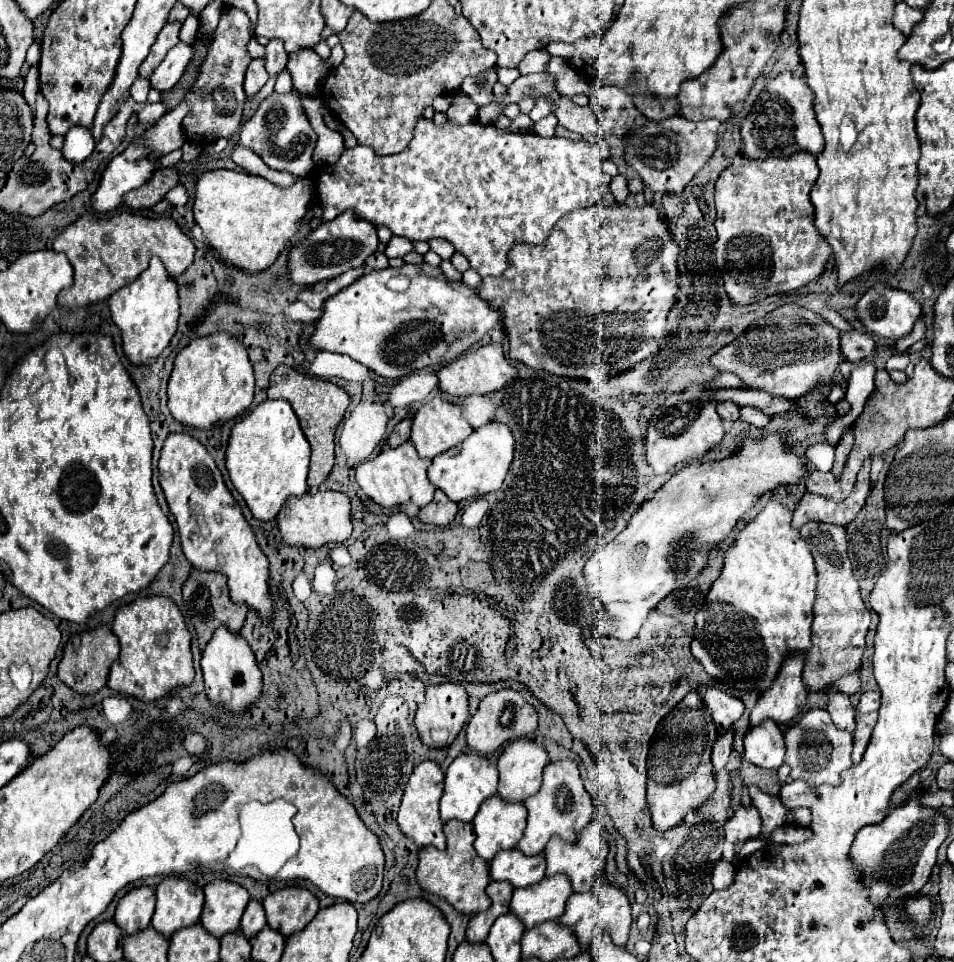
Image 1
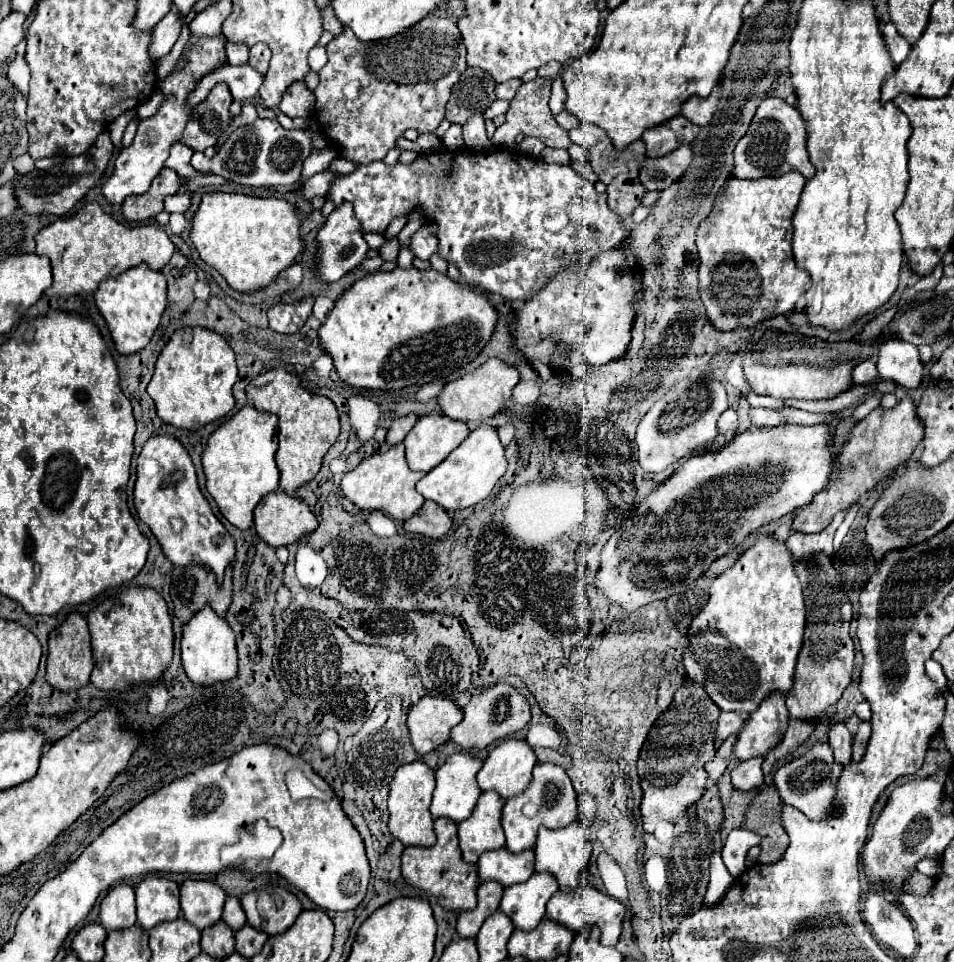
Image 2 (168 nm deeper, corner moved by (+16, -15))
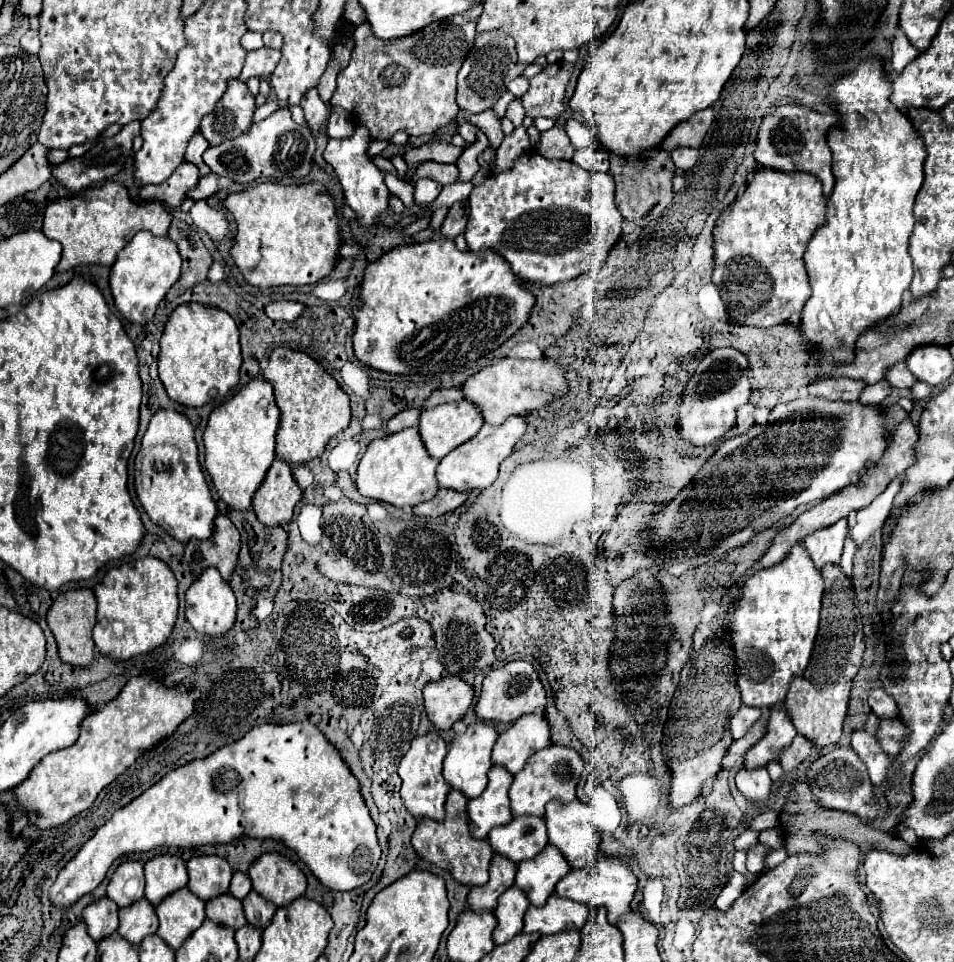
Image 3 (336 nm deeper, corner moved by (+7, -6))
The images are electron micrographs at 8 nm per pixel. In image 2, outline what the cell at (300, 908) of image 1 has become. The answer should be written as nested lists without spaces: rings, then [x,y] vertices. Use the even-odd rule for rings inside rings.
[[[264,885],[262,889],[246,893],[240,903],[246,911],[248,925],[268,935],[288,931],[302,913],[302,905],[296,895],[276,885]]]

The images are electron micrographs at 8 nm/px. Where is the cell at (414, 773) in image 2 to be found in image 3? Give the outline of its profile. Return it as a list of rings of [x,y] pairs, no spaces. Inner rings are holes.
[[[429,732],[425,736],[415,738],[411,742],[411,748],[407,750],[407,754],[399,762],[397,774],[403,780],[401,798],[407,806],[407,810],[417,818],[423,818],[423,816],[433,818],[433,820],[443,820],[445,818],[445,798],[449,794],[449,786],[445,786],[445,778],[441,774],[445,754],[447,754],[445,740],[439,734]]]

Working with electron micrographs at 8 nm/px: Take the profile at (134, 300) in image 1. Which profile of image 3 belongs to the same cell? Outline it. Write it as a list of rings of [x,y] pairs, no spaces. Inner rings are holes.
[[[147,230],[137,232],[133,240],[117,254],[117,260],[111,268],[109,286],[115,298],[119,312],[131,320],[145,324],[153,318],[157,304],[165,298],[167,290],[177,282],[181,270],[181,256],[177,244],[167,236],[153,236]]]

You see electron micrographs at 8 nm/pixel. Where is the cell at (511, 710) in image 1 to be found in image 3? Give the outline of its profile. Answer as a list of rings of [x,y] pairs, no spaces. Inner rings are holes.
[[[515,660],[509,662],[505,666],[499,666],[495,670],[491,670],[485,680],[483,680],[483,690],[479,696],[479,702],[475,706],[477,718],[483,722],[503,722],[503,724],[511,724],[513,720],[521,718],[523,714],[529,712],[537,712],[541,708],[541,712],[545,710],[547,704],[547,696],[545,696],[545,688],[537,676],[537,670],[533,668],[531,662],[527,660]]]

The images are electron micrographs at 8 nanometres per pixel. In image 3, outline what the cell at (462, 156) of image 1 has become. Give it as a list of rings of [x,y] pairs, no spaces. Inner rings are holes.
[[[537,150],[519,158],[519,168],[509,168],[499,176],[489,176],[485,184],[473,188],[469,196],[471,212],[465,228],[469,250],[493,248],[499,252],[525,282],[557,284],[573,280],[585,272],[597,272],[605,266],[611,248],[621,238],[623,216],[615,206],[615,182],[609,172],[589,172],[575,162],[547,160]]]

